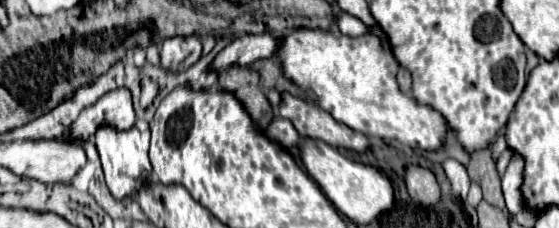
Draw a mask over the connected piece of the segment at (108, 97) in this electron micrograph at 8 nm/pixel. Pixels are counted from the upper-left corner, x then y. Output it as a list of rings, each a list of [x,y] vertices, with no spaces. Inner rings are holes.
[[[112,90],[110,94],[104,94],[94,106],[86,108],[70,128],[70,138],[86,140],[102,122],[110,122],[110,126],[118,126],[118,130],[130,130],[136,124],[136,112],[132,106],[130,90]]]

